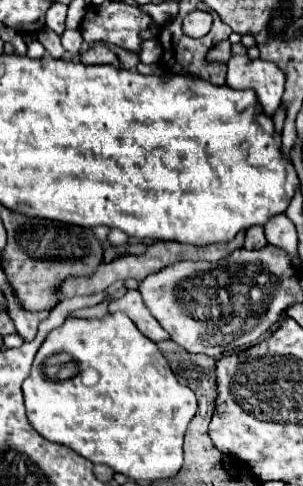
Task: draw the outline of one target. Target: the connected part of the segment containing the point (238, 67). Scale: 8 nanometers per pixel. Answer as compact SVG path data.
M232 56L228 60L228 78L226 84L236 90L252 88L258 96L258 102L262 104L264 112L268 116L274 114L274 110L282 102L284 94L284 72L266 60L250 60L244 56Z

